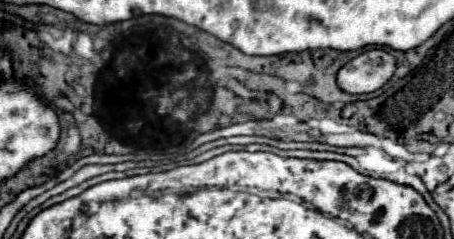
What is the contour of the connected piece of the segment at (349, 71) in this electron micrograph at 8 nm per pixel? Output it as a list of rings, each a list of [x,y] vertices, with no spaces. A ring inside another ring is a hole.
[[[369,49],[339,69],[337,85],[345,93],[373,93],[389,81],[393,71],[393,55],[383,49]]]

